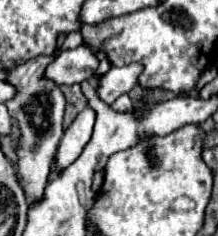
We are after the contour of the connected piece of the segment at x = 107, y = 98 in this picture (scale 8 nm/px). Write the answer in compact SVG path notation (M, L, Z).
M130 63L124 67L112 67L108 73L104 73L100 77L98 83L98 97L104 103L114 103L114 99L118 99L122 93L128 93L134 85L138 75L142 73L142 65L138 63Z

